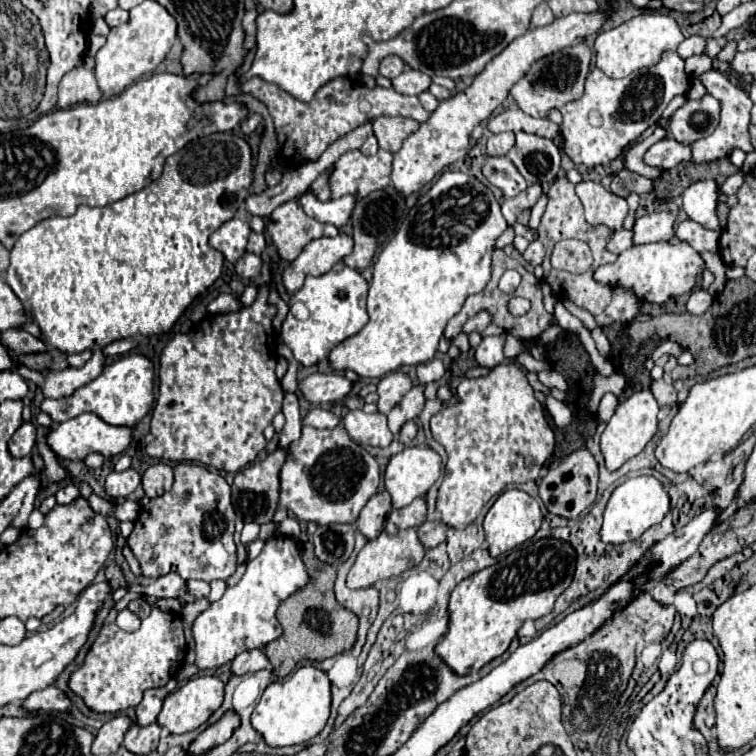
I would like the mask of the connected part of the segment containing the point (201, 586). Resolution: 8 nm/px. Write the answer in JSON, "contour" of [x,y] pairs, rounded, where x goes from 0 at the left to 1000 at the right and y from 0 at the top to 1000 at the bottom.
{"contour":[[[247,769],[247,782],[255,790],[274,790],[276,787],[276,771],[271,771],[271,769]]]}

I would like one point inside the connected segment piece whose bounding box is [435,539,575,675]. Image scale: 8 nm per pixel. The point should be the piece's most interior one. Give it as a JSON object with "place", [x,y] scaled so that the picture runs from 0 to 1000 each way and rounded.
{"place":[643,807]}

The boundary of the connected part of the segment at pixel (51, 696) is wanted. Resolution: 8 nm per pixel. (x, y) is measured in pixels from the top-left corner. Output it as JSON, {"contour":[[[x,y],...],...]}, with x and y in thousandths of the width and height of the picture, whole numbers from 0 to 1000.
{"contour":[[[73,906],[41,917],[30,930],[30,935],[36,940],[52,940],[52,938],[57,938],[57,940],[70,940],[70,938],[89,940],[89,938],[94,938],[94,933],[97,933],[94,925]]]}

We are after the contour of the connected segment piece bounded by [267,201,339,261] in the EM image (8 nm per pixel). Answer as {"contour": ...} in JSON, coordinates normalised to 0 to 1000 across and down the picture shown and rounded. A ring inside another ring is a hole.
{"contour":[[[396,266],[369,271],[358,282],[358,290],[353,290],[353,306],[374,345],[390,345],[409,319],[422,313],[443,313],[448,308],[448,303],[438,295],[411,290]]]}

